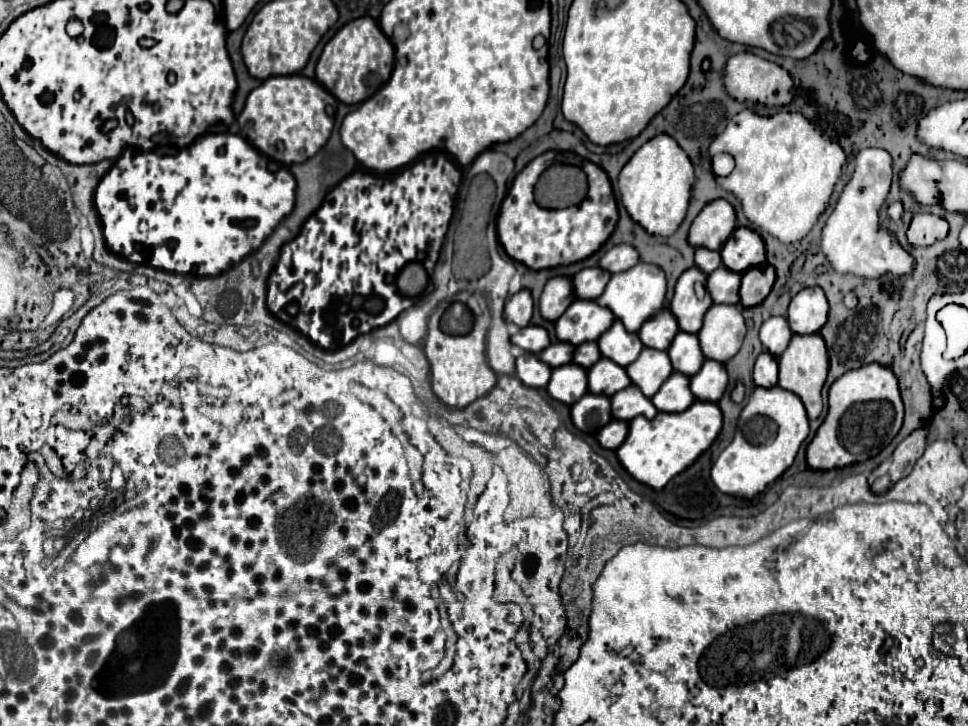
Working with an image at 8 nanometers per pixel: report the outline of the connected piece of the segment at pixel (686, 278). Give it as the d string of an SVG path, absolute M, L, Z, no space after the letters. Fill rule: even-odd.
M698 267L684 271L676 283L674 299L670 303L670 311L674 313L680 331L686 331L686 333L700 331L702 317L708 311L708 307L712 305L712 301L708 301L708 297L704 297L704 299L696 297L696 293L694 293L696 281L706 281L706 275Z

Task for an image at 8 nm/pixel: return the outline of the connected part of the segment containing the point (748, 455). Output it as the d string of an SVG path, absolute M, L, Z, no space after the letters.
M756 387L740 413L732 443L712 465L712 481L722 493L750 501L794 463L796 453L806 437L808 417L800 397L782 387Z

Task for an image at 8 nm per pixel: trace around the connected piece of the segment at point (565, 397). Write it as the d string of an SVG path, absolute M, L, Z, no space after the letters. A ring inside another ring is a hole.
M562 365L552 371L550 383L548 383L548 395L556 401L562 401L566 405L572 405L578 401L578 397L586 395L588 391L588 379L586 379L586 369L580 365Z

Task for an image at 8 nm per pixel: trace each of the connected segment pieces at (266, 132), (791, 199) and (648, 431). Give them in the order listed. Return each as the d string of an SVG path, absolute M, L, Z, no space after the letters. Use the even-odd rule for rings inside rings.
M304 75L268 77L248 95L244 109L236 119L240 135L250 141L250 145L254 145L260 153L284 165L304 163L316 151L320 151L330 137L334 121L326 115L326 97L326 89ZM280 143L282 151L278 149Z
M750 109L740 111L712 141L710 157L716 153L730 153L736 161L734 171L718 179L720 187L736 195L750 223L782 243L796 243L810 233L828 209L834 185L846 163L846 153L836 141L830 141L818 125L806 121L800 113L790 111L780 111L772 117L756 115Z
M694 401L686 411L682 413L658 413L654 419L646 419L646 417L636 417L632 419L632 435L628 431L628 437L624 439L624 443L616 449L616 455L620 459L620 463L624 465L624 469L640 483L662 491L666 487L666 483L676 477L680 471L684 471L686 467L690 467L718 437L722 427L722 413L718 409L716 403L708 403L708 401Z

